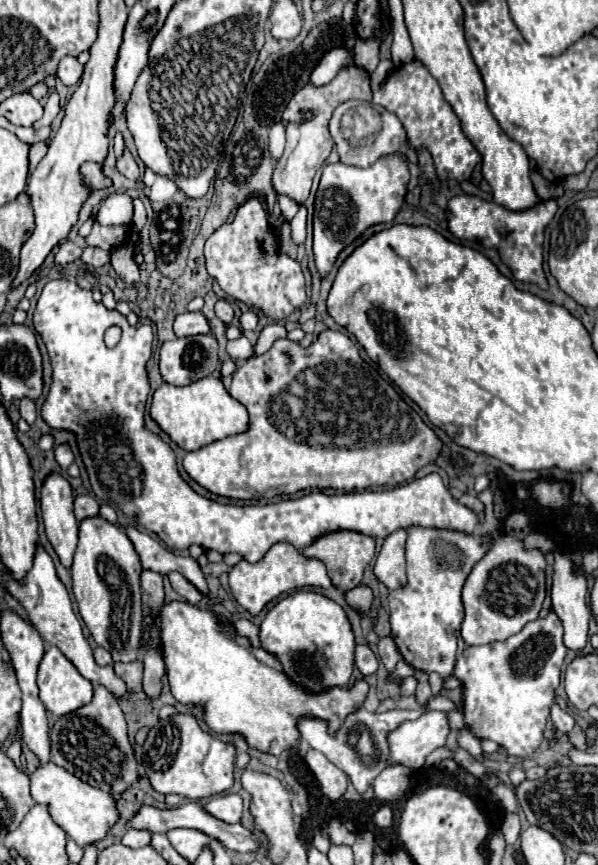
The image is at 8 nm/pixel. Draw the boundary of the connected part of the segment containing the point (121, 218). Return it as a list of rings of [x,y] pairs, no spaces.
[[[114,195],[102,201],[98,209],[100,225],[120,225],[132,221],[132,199],[128,195]]]

